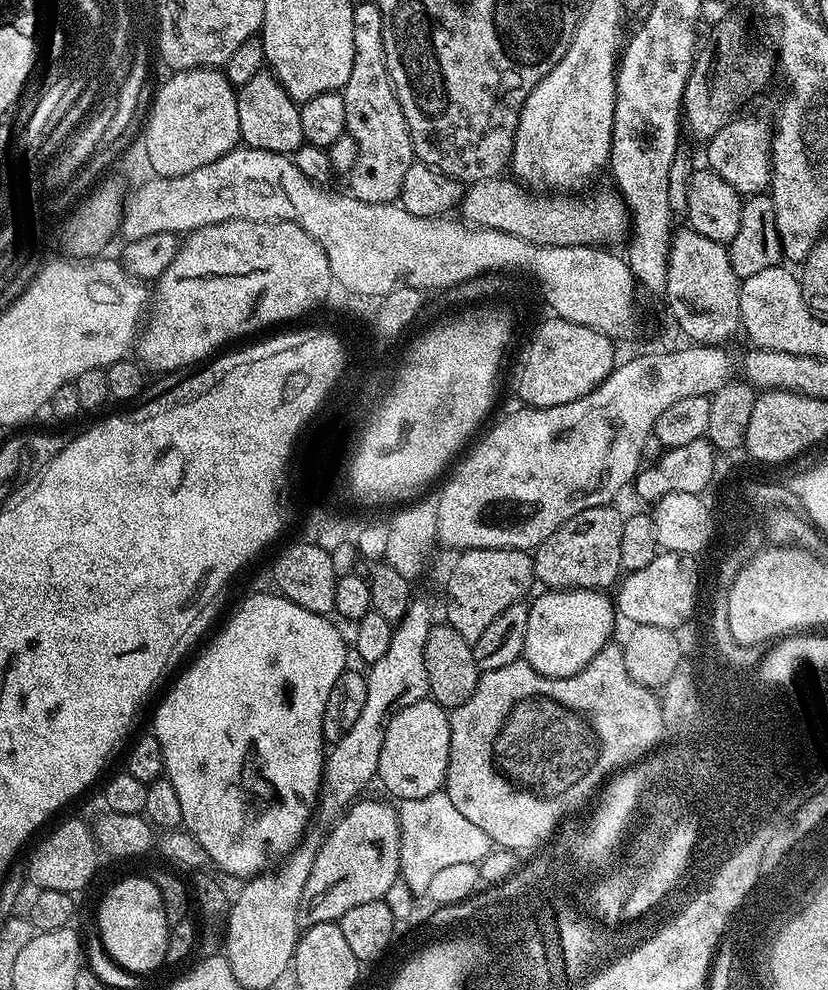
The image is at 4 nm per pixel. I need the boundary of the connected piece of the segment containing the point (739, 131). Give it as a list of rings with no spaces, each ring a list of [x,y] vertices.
[[[741,115],[728,121],[712,140],[707,141],[707,167],[718,178],[730,182],[741,197],[759,196],[772,182],[772,133],[773,129],[764,120],[755,120],[752,116]]]

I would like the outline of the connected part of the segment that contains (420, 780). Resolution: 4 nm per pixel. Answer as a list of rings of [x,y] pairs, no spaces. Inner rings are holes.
[[[425,698],[398,710],[390,718],[382,738],[376,771],[378,784],[389,792],[389,797],[396,796],[397,801],[426,798],[443,789],[450,758],[449,715],[449,709],[437,700]]]

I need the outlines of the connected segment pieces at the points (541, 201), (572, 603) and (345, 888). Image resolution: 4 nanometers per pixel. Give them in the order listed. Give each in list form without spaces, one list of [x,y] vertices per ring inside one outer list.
[[[515,179],[480,180],[467,185],[458,212],[467,223],[514,234],[531,244],[550,248],[562,246],[612,246],[630,232],[630,217],[623,197],[615,190],[596,192],[575,200],[572,194],[537,194]]]
[[[566,588],[563,590],[544,590],[536,601],[528,604],[528,621],[526,622],[526,642],[523,659],[538,674],[550,678],[566,678],[582,671],[588,663],[609,643],[612,627],[618,621],[618,613],[613,601],[608,600],[603,591],[590,588]]]
[[[360,798],[321,839],[310,878],[302,890],[296,922],[301,929],[337,923],[354,906],[385,899],[400,874],[400,817],[384,800]]]

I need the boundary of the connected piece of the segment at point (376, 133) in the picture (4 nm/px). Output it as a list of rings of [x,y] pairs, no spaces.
[[[357,3],[353,7],[354,14],[354,70],[350,70],[350,78],[345,82],[342,95],[346,102],[347,135],[354,138],[358,146],[358,160],[354,162],[346,180],[351,195],[367,204],[386,204],[400,199],[402,178],[406,178],[406,170],[414,162],[412,139],[406,126],[406,118],[402,114],[402,106],[396,97],[390,74],[386,70],[386,46],[384,45],[384,19],[380,13],[379,3]]]

